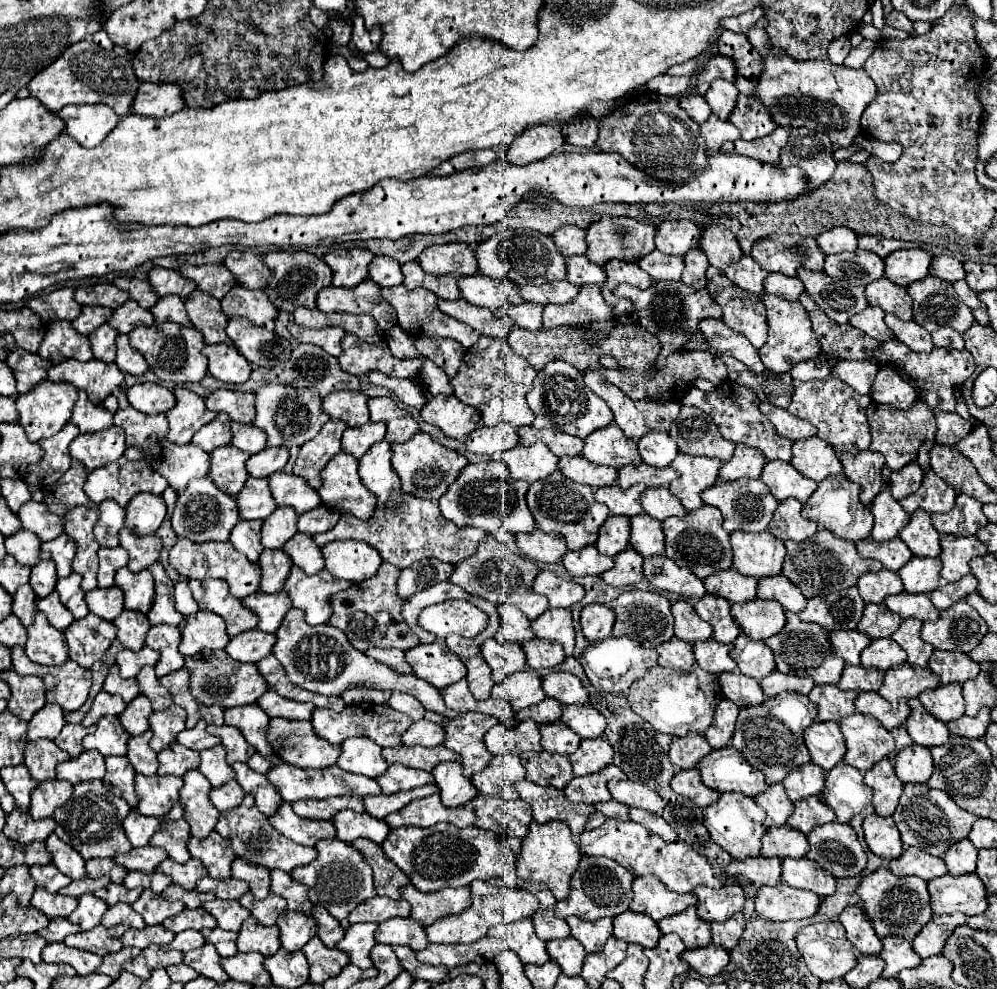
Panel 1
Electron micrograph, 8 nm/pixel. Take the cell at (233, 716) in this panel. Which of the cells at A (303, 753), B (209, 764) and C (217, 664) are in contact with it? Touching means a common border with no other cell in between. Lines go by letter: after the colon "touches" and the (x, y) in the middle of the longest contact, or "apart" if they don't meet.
A: touches (270, 744)
B: apart
C: touches (240, 705)

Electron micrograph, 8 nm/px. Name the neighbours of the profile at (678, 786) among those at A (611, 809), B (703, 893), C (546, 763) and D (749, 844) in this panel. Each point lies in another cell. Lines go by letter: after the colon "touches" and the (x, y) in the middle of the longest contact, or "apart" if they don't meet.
A: apart
B: apart
C: apart
D: touches (712, 802)

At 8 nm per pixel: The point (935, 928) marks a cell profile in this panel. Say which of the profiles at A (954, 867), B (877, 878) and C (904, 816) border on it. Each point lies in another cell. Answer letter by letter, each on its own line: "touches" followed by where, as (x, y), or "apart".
A: apart
B: touches (922, 927)
C: apart

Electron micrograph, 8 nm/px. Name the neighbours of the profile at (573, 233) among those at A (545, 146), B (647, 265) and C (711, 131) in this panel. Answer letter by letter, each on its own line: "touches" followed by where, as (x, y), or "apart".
A: apart
B: apart
C: apart

